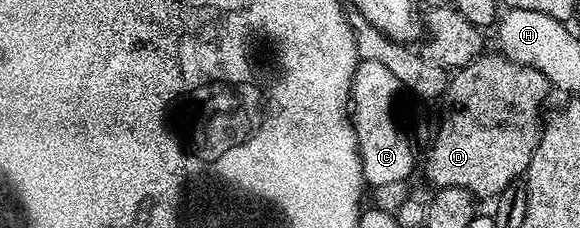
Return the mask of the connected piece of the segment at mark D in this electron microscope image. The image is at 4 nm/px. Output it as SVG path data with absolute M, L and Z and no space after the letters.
M501 54L479 55L471 64L457 69L446 85L446 113L437 125L434 139L429 141L430 153L426 156L426 176L435 189L463 188L479 201L498 197L510 184L525 177L526 167L542 137L544 112L542 103L552 92L552 85L540 70L518 64Z

